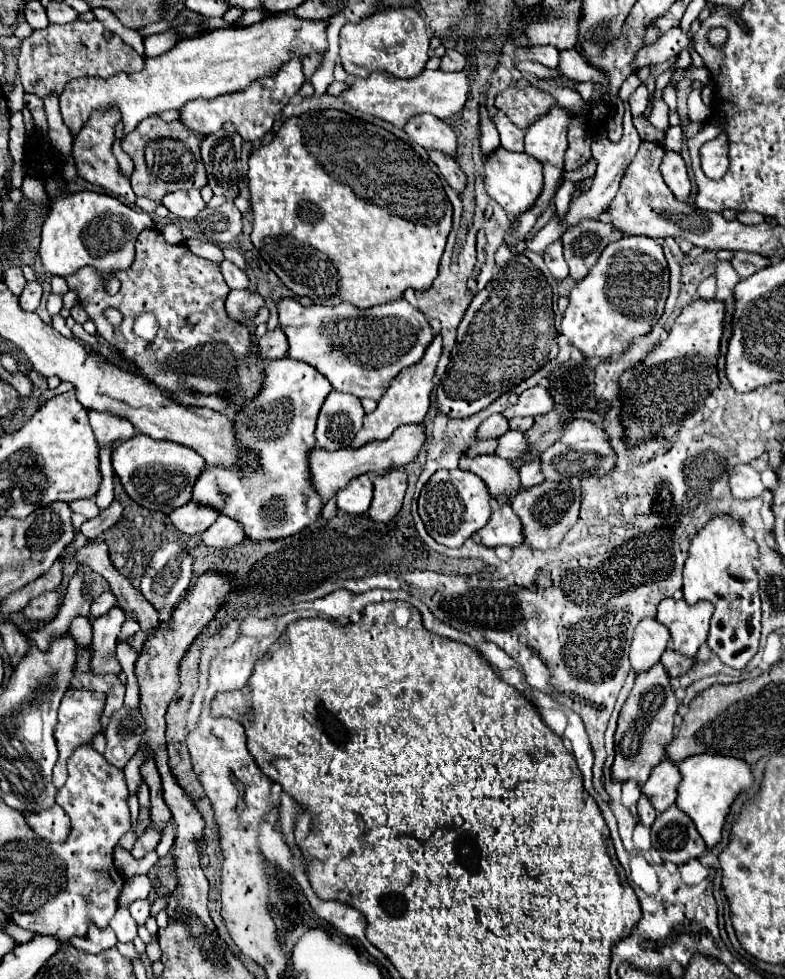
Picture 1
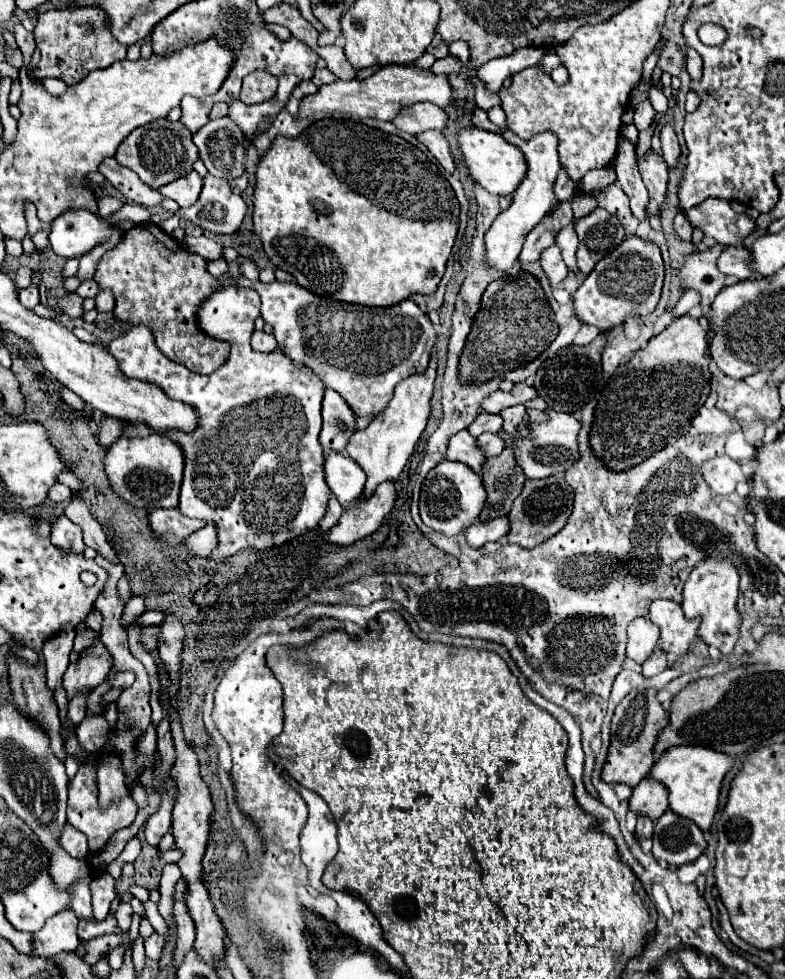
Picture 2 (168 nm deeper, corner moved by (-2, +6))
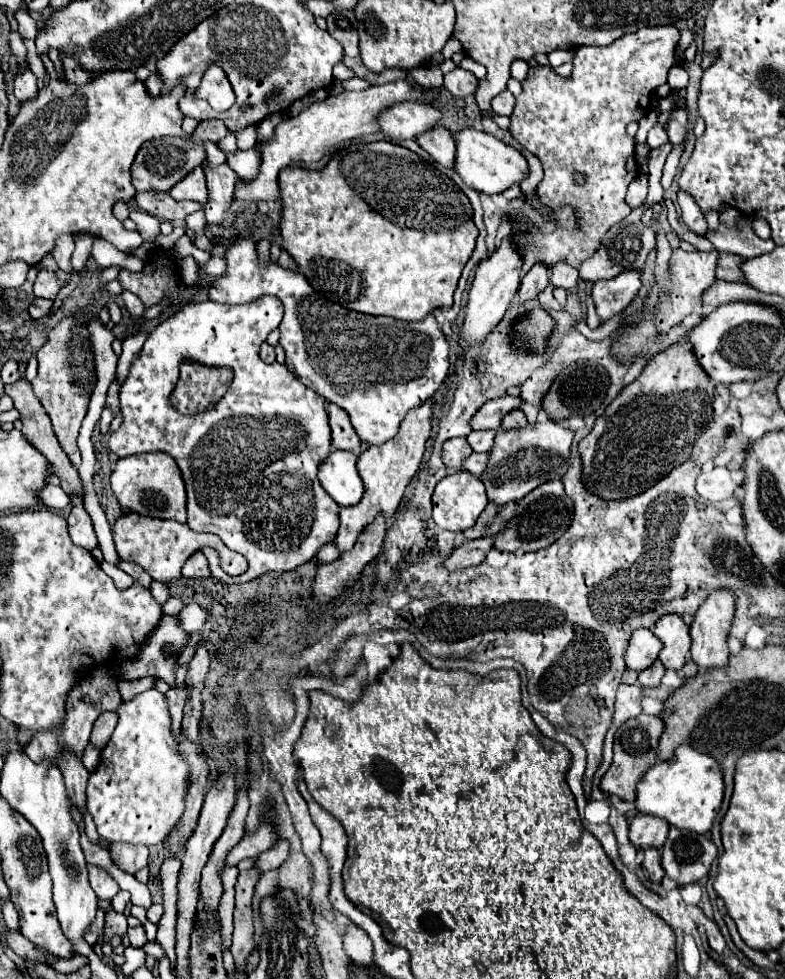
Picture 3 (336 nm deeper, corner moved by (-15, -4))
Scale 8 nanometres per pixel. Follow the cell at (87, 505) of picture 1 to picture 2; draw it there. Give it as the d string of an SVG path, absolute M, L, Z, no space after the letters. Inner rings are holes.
M54 485L54 489L50 489L50 501L54 503L64 503L64 501L70 501L72 497L72 491L66 487L66 485Z

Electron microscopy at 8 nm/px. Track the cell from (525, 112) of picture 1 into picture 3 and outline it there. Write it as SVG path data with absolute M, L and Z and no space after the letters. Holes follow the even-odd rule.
M643 27L643 29L635 31L635 33L629 33L629 35L619 37L615 43L611 43L611 45L607 45L607 47L579 47L579 49L575 51L573 73L571 73L569 79L561 79L559 75L555 75L555 71L553 71L549 65L529 67L527 79L521 81L523 93L517 97L515 109L513 109L513 113L511 113L511 127L509 127L509 131L511 131L511 135L513 135L527 151L531 151L531 153L541 161L541 165L543 165L543 169L545 169L545 175L543 175L543 181L537 185L535 195L537 195L537 199L539 199L541 205L545 205L545 207L549 207L549 209L553 211L553 215L557 217L557 223L553 223L553 221L551 221L549 217L545 217L545 215L539 215L539 211L527 201L525 195L509 201L509 223L511 223L511 233L509 233L509 237L511 237L511 243L515 245L517 253L523 257L523 273L527 273L535 263L543 263L545 267L551 269L551 267L553 267L555 263L559 263L559 261L567 261L571 267L579 269L579 265L581 265L585 259L589 259L589 257L601 247L601 237L603 237L617 221L625 219L625 217L631 213L631 209L629 209L627 203L625 203L625 191L627 191L629 183L635 179L635 175L639 175L639 167L637 167L635 153L633 153L633 149L635 149L635 139L629 137L625 129L627 129L627 125L629 125L631 121L639 121L641 117L647 115L647 111L649 111L649 107L651 107L653 91L655 91L659 85L667 83L667 73L669 73L669 69L675 65L675 45L677 45L677 43L679 43L679 29L677 29L677 27ZM575 173L581 173L581 175L585 177L585 183L583 183L583 185L575 185L575 179L573 179Z

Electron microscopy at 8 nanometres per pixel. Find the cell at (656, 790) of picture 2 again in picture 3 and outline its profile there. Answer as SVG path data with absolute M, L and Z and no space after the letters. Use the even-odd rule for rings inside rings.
M635 815L629 825L629 841L635 849L659 849L665 843L667 831L669 827L661 819L651 819L649 815Z

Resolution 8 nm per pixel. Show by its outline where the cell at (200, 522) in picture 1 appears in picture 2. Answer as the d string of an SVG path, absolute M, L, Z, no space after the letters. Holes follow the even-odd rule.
M178 507L154 509L150 513L150 523L152 523L152 531L158 535L164 535L166 543L172 547L178 545L180 541L186 541L186 537L190 537L194 531L198 531L200 527L206 525L200 519L190 519L190 517L182 515Z

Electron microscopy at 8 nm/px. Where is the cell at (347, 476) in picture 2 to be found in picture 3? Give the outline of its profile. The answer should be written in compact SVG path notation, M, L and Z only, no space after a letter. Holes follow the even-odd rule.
M333 449L319 465L319 481L339 505L355 505L363 497L363 481L355 465L357 455L341 449Z

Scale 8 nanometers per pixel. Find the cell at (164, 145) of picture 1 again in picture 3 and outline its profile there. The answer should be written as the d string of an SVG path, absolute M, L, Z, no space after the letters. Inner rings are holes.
M207 119L207 121L199 123L197 131L189 139L163 137L163 139L153 139L153 141L143 143L143 147L139 149L139 153L133 161L133 167L131 167L135 189L137 191L163 191L163 193L167 193L175 183L179 183L179 179L183 179L183 175L187 175L187 171L191 171L191 167L197 167L203 163L203 159L205 159L203 141L207 141L207 139L219 141L227 133L229 133L229 129L225 127L223 121Z

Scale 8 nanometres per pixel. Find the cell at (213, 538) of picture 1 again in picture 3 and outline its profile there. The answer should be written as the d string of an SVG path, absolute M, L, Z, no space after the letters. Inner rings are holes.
M197 551L195 555L191 555L187 559L187 563L183 565L183 579L207 579L209 577L209 567L207 567L207 559L203 557L201 551Z

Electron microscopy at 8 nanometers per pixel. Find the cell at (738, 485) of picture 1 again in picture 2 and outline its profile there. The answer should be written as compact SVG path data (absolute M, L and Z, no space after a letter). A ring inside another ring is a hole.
M726 455L714 457L702 465L702 475L714 493L730 495L736 491L736 485L742 481L750 481L750 477L742 471L742 465Z

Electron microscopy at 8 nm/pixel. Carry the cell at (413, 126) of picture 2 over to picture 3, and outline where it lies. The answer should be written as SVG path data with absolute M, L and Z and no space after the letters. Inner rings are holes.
M403 101L403 103L395 103L395 105L387 107L379 115L377 123L379 123L379 131L385 137L391 137L391 139L417 139L419 133L427 131L427 127L433 127L435 123L441 123L441 113L437 109L433 109L431 105L427 105L427 103Z

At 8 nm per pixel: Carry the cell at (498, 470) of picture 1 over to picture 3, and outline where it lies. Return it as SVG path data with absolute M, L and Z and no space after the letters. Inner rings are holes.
M455 437L455 439L447 439L443 443L443 463L447 465L447 469L455 469L459 471L459 463L469 455L473 453L469 443L463 439L463 437Z

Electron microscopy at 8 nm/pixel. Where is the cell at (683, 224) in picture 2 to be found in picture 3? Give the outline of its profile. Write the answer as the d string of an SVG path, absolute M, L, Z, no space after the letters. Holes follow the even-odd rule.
M681 191L677 193L677 203L681 207L681 217L685 221L685 225L697 233L697 235L705 235L707 231L707 221L705 221L705 215L703 211L699 209L699 205L695 203L695 199L687 193L687 191Z

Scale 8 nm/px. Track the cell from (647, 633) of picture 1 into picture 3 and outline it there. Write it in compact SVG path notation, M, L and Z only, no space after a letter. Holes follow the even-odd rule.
M649 629L633 631L623 655L625 665L633 671L643 671L643 667L651 665L657 659L659 647L663 647L663 643L659 643L659 639Z

